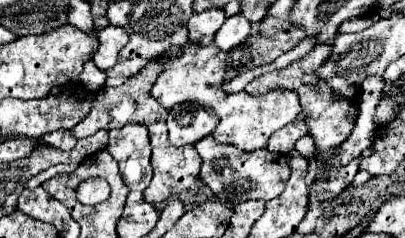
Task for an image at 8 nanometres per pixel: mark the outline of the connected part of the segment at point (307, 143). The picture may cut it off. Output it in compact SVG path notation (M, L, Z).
M310 136L300 138L300 140L296 142L296 150L298 150L304 158L312 158L312 156L318 154L318 150L316 150L316 146L314 146L314 140L312 140Z

